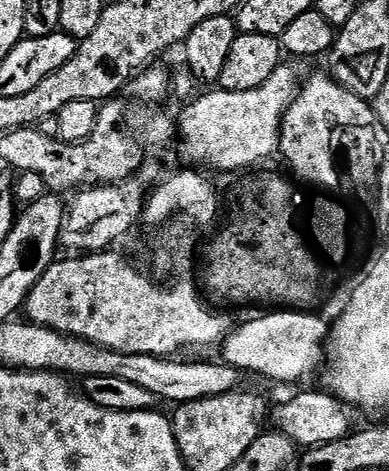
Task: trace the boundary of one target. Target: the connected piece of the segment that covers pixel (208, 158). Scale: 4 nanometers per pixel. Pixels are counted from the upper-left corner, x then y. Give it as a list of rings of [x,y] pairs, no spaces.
[[[284,63],[274,71],[266,84],[258,86],[257,89],[247,90],[246,93],[212,89],[209,95],[201,94],[195,101],[189,102],[185,106],[189,107],[181,113],[180,119],[178,115],[178,143],[184,146],[184,155],[192,162],[189,164],[213,167],[216,171],[236,171],[239,167],[250,167],[272,153],[274,155],[279,150],[281,121],[296,99],[299,88],[300,76]]]

